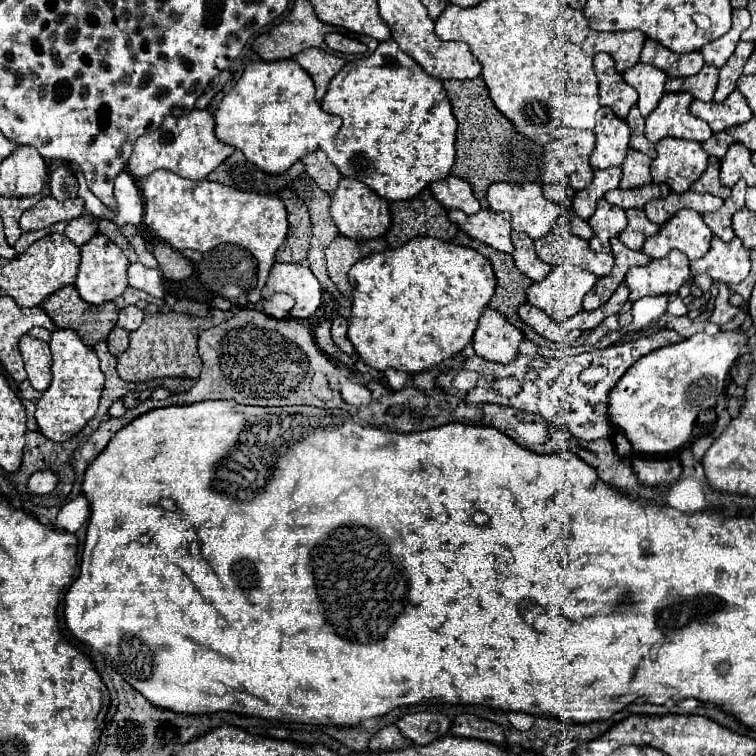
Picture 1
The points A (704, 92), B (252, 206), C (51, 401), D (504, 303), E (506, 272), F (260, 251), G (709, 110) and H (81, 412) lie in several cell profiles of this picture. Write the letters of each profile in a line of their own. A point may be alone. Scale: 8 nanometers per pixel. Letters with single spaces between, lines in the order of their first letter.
A
B F
C H
D E
G

